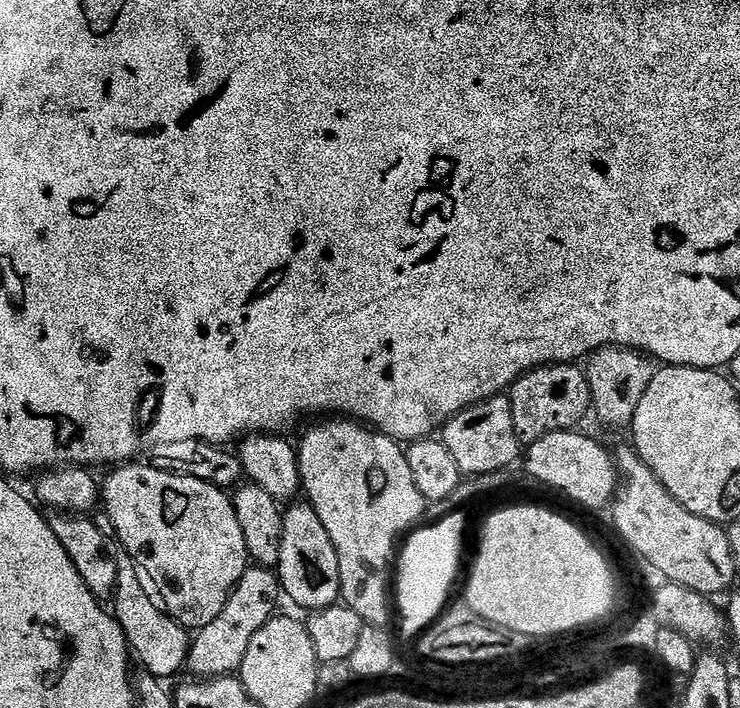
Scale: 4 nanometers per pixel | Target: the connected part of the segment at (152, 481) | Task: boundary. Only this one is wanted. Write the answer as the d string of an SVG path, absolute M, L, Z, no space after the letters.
M125 462L109 471L112 473L108 481L102 484L102 508L108 511L108 520L120 539L119 547L130 554L132 561L154 585L165 609L185 628L199 630L222 614L228 595L250 566L246 538L242 538L242 526L238 526L232 496L225 489L198 478L175 476L153 468L151 463L140 463Z

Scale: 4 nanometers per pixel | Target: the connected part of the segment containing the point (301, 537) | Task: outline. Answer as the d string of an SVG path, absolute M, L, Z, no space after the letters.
M296 502L289 508L292 509L284 512L282 554L276 572L281 589L287 599L289 597L292 603L306 610L305 612L313 613L331 608L341 599L338 550L334 550L334 542L330 542L330 534L326 534L326 526L322 526L311 504Z

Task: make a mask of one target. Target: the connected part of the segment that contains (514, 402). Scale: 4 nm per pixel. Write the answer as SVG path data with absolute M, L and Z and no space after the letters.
M575 363L545 364L543 368L535 368L533 372L527 372L525 376L516 379L516 383L512 385L508 401L510 410L514 414L514 434L524 446L546 438L546 434L573 431L583 422L584 415L589 415L592 407L592 395L585 369Z

